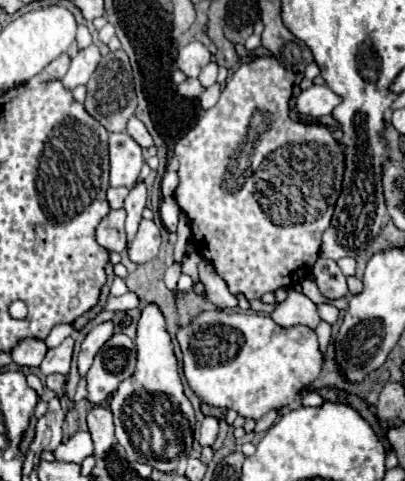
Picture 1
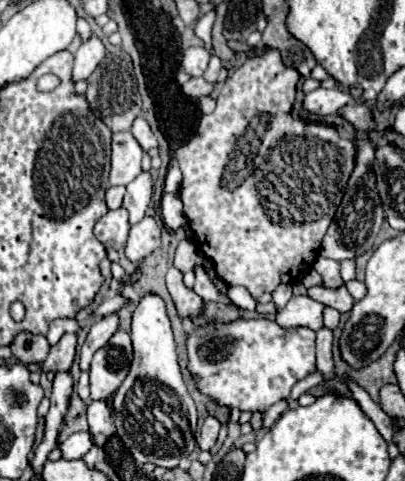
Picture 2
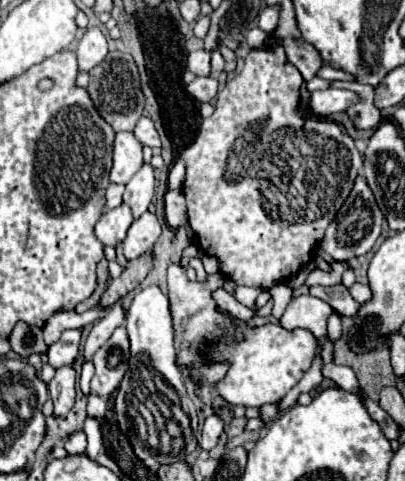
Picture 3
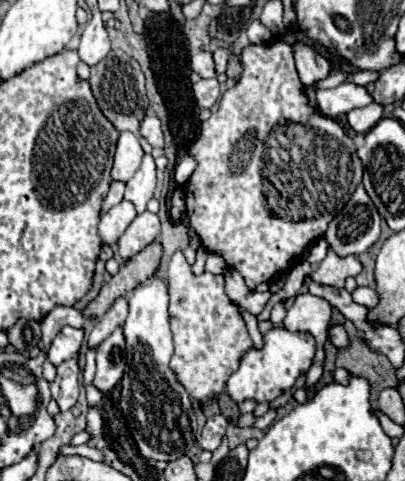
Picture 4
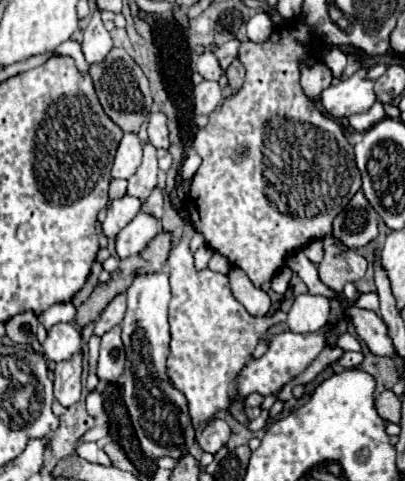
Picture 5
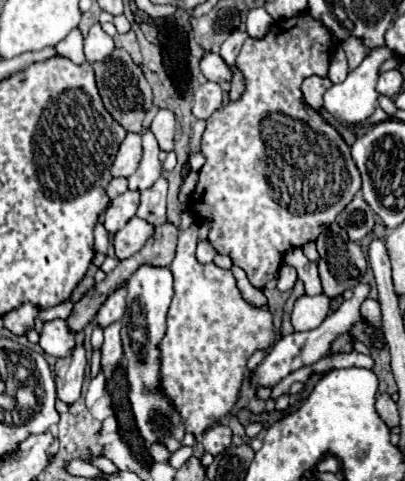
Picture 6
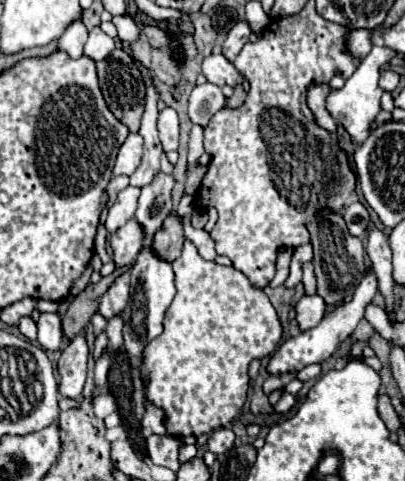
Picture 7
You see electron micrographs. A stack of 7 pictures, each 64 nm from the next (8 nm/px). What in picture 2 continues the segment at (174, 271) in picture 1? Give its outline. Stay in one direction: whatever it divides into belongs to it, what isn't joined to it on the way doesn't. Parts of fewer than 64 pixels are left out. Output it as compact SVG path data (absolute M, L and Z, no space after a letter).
M172 266L168 270L168 274L166 274L166 286L168 286L168 292L172 294L172 298L176 302L180 318L188 318L188 316L196 318L200 314L200 310L202 310L202 298L194 290L190 290L190 288L186 288L182 284L182 272L178 268Z

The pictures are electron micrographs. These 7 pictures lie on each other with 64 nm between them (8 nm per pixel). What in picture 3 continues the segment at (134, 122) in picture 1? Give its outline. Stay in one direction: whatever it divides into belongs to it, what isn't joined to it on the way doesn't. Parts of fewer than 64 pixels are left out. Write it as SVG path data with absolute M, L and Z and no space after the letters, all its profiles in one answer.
M140 118L136 128L134 128L134 136L144 144L144 146L150 146L150 148L156 148L160 146L160 138L158 138L158 132L152 124L150 118Z

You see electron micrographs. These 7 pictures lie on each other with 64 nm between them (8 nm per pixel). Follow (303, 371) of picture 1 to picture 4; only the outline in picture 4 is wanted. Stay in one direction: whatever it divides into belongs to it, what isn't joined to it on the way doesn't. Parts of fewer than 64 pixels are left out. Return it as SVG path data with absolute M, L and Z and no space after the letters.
M282 326L270 328L262 336L262 348L250 348L242 358L238 370L226 380L226 392L234 402L254 400L254 402L272 402L280 394L288 392L296 380L310 368L316 340L308 332L288 332Z

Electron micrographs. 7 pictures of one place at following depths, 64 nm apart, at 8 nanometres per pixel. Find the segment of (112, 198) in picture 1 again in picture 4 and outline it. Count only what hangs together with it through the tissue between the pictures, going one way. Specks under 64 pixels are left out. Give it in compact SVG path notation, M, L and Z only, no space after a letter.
M112 182L110 184L110 190L106 194L106 200L104 200L104 210L116 206L118 202L122 202L122 196L124 196L124 184L122 182Z

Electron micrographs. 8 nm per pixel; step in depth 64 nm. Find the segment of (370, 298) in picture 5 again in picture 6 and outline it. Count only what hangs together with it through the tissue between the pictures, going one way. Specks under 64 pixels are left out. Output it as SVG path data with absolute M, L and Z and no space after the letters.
M366 298L366 300L362 302L362 306L360 306L360 314L362 314L362 318L364 318L368 324L380 328L380 304L378 304L376 300Z

